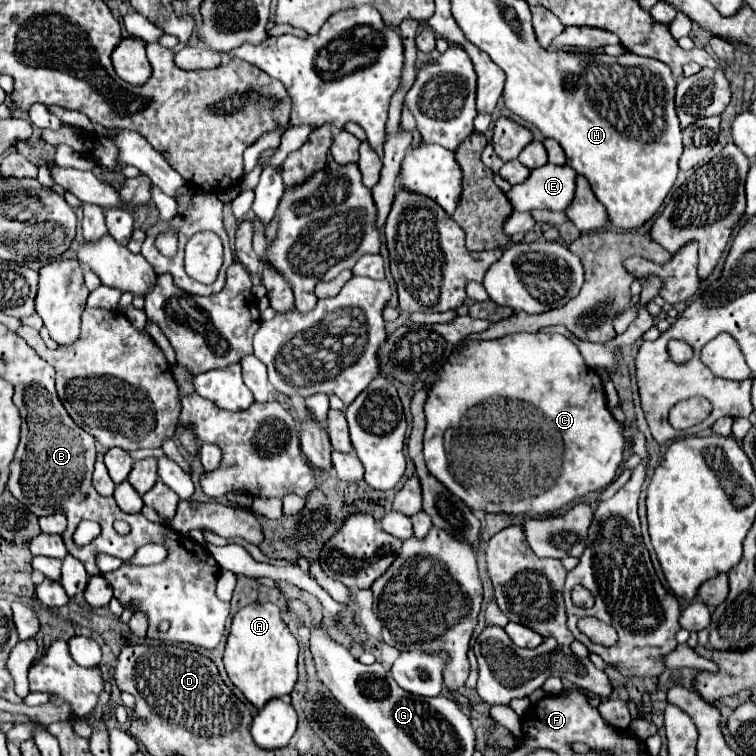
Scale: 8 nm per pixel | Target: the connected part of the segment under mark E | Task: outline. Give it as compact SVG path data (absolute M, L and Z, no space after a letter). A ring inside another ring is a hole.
M544 164L528 176L526 182L514 186L506 196L514 210L556 210L564 212L574 200L576 172L566 166Z

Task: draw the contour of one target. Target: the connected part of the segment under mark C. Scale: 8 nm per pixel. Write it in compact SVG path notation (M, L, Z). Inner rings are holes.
M524 332L524 334L514 334L514 336L506 336L506 338L498 338L498 340L484 340L484 342L472 340L472 342L460 344L460 346L462 348L458 348L454 352L454 356L448 360L448 364L442 368L442 372L438 376L438 384L436 384L436 388L430 388L430 396L426 400L424 412L426 412L428 426L424 432L424 458L426 458L428 470L452 494L456 494L470 510L482 510L482 512L494 512L494 514L504 512L504 514L548 516L548 514L564 508L566 504L572 504L576 498L586 496L590 492L600 492L610 482L614 482L614 478L624 462L624 450L626 450L628 442L624 438L622 426L614 420L614 416L608 410L602 378L592 368L586 366L584 358L578 352L578 348L574 346L574 342L570 342L562 334L544 334L544 332L526 334Z

